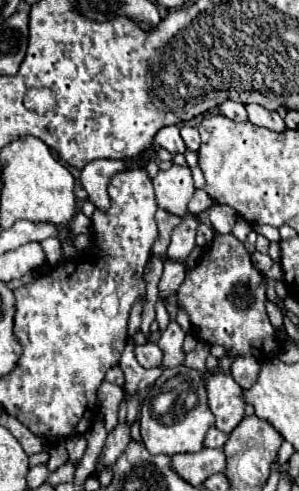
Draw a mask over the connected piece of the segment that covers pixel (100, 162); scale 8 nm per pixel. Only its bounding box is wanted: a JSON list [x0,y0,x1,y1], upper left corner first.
[80,159,124,209]

